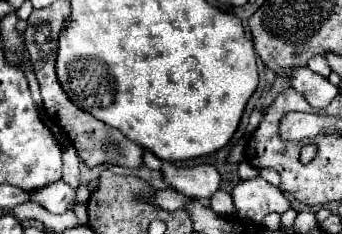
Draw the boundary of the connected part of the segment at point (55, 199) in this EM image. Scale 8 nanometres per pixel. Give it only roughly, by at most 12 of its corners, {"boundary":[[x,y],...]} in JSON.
{"boundary":[[55,181],[31,193],[51,213],[65,205],[65,183]]}

